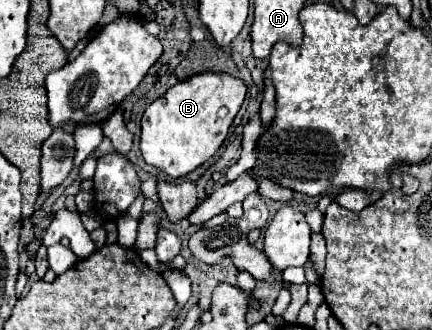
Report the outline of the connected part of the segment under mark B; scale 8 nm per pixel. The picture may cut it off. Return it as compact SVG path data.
M197 73L153 101L141 119L141 155L171 177L183 177L215 155L245 99L245 83L229 73Z

